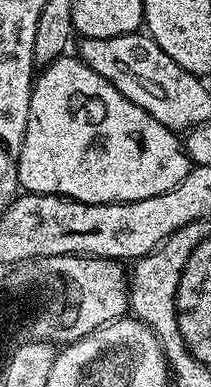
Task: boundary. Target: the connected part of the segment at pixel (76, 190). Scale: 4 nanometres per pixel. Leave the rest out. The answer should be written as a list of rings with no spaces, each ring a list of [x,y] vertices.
[[[61,56],[40,73],[31,86],[29,119],[19,156],[19,184],[26,192],[58,193],[81,203],[136,201],[177,187],[193,168],[184,142],[175,138],[176,130],[166,129],[149,111],[125,99],[113,83],[101,79],[78,56]]]

